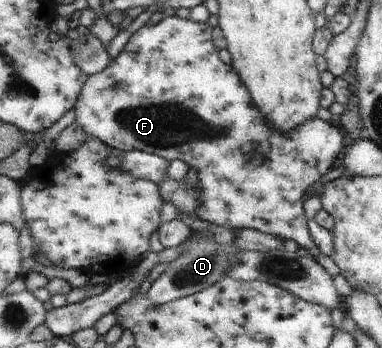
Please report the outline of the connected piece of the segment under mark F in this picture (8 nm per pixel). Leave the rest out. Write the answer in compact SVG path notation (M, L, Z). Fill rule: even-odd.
M164 16L163 19L155 25L143 25L135 31L129 41L126 43L119 55L113 59L107 69L101 73L89 76L80 98L76 103L75 123L79 125L83 131L92 136L98 137L107 145L113 146L115 149L121 149L127 152L132 150L141 150L155 154L169 161L180 159L184 161L188 167L196 170L198 181L200 183L202 204L198 207L198 217L201 220L207 220L212 225L238 230L243 228L251 228L264 234L269 234L283 240L292 239L300 247L309 251L309 255L316 257L321 254L319 247L313 243L311 233L309 233L308 217L304 205L308 195L312 192L309 187L319 188L324 182L325 175L332 171L337 157L341 153L345 153L345 134L342 129L338 129L330 122L323 119L311 118L305 123L299 124L296 128L282 132L275 126L270 126L266 120L266 115L260 110L260 107L253 101L252 95L245 85L244 79L237 75L237 71L233 67L229 67L227 63L221 61L219 57L219 49L216 46L212 31L214 29L206 22L195 22L190 19L181 19L177 16Z

